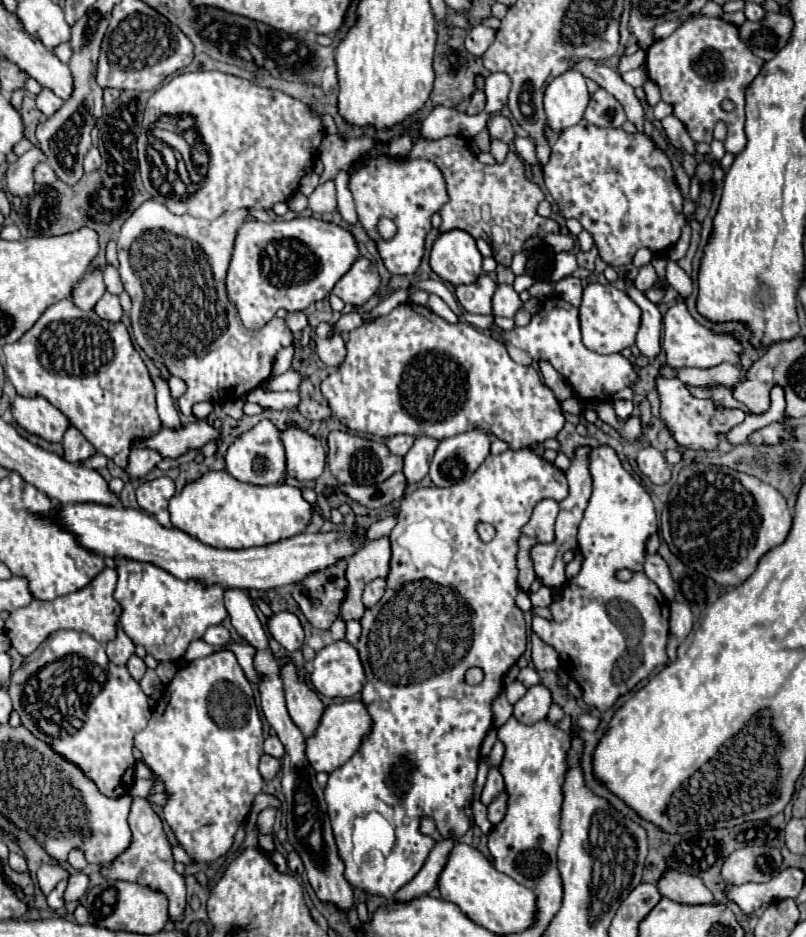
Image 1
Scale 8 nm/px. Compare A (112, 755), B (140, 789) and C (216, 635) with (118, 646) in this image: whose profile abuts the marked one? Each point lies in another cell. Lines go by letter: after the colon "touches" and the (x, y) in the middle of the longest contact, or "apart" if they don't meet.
A: touches (111, 660)
B: apart
C: apart

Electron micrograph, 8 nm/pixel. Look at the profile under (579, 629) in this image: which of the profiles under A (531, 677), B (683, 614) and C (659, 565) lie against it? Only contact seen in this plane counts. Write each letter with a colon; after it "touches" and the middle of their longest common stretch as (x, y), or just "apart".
A: apart
B: touches (668, 618)
C: touches (653, 581)

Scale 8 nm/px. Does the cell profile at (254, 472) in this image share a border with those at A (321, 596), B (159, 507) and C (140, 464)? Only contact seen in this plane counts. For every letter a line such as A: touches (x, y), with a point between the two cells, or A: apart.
A: apart
B: apart
C: apart

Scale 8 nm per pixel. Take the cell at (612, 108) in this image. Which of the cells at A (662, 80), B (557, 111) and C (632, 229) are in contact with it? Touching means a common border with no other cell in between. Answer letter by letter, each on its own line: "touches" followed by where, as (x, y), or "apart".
A: apart
B: touches (586, 106)
C: touches (599, 127)

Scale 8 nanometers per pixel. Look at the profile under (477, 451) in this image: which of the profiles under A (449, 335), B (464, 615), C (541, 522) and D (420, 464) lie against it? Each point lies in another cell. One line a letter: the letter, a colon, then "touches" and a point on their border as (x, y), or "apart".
A: touches (466, 432)
B: touches (466, 478)
C: apart
D: touches (431, 457)

